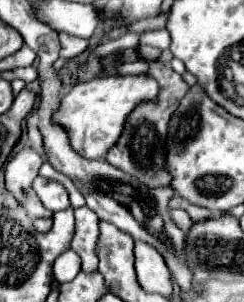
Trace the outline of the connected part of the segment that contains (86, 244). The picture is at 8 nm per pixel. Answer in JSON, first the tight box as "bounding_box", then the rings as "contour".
{"bounding_box":[70,207,100,273],"contour":[[[88,207],[74,209],[74,215],[76,215],[76,231],[74,231],[70,249],[80,255],[82,271],[94,273],[98,267],[98,257],[94,253],[94,245],[100,235],[100,229],[98,229],[100,219]]]}

